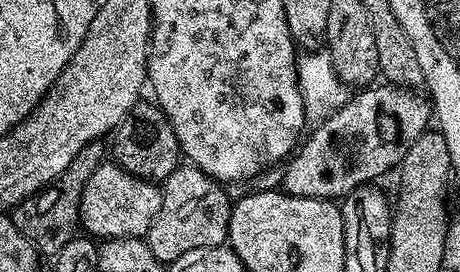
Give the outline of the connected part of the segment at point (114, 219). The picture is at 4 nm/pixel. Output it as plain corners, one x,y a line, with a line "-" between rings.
101,161
94,166
91,177
83,185
83,193
79,200
79,219
85,222
85,227
94,240
104,241
106,239
136,239
149,234
149,227
153,224
153,218
159,213
161,204
161,187
156,182
141,179
132,175
116,162

